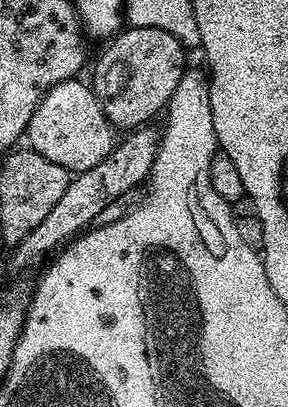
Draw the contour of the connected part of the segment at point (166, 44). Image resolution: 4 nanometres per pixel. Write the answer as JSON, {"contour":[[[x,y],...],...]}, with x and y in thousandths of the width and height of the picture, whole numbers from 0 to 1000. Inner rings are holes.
{"contour":[[[444,66],[420,74],[365,115],[375,118],[351,130],[319,174],[319,226],[340,238],[392,314],[497,314],[552,273],[559,280],[580,265],[618,199],[632,197],[646,167],[642,108],[576,81],[576,71]]]}

